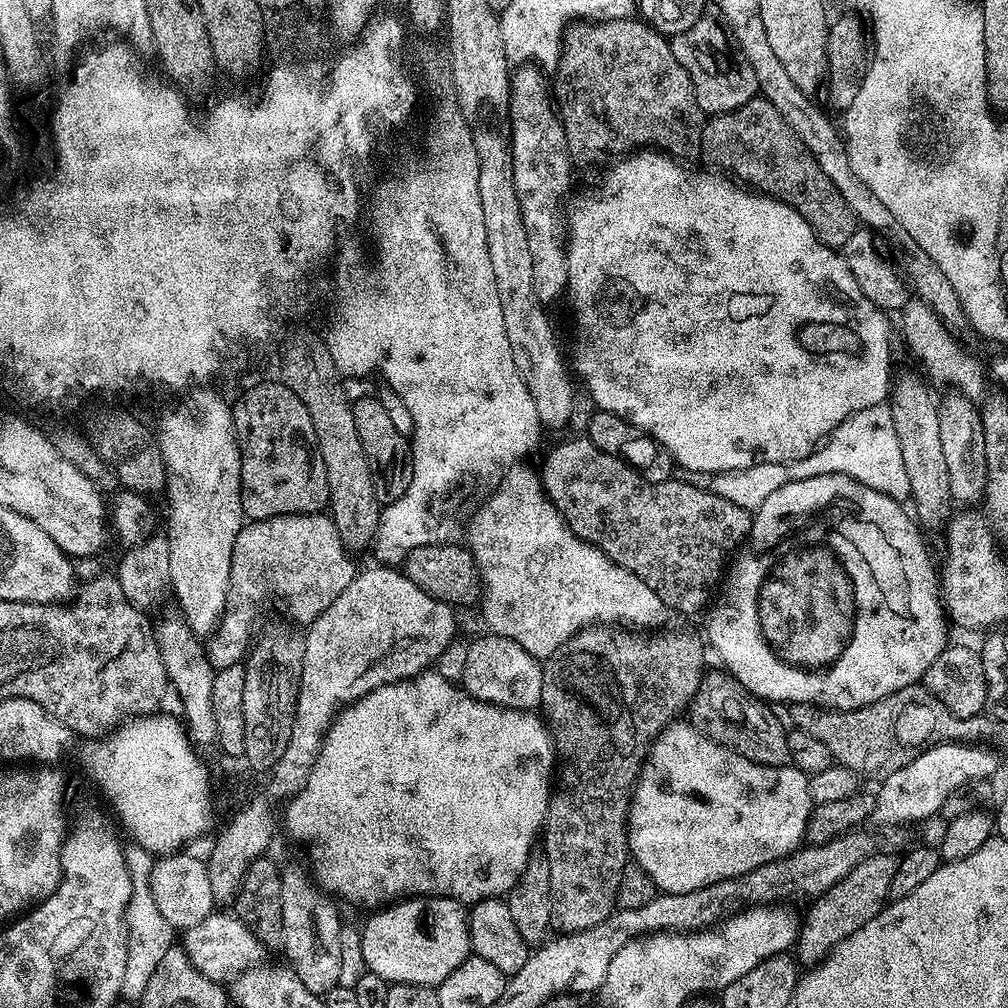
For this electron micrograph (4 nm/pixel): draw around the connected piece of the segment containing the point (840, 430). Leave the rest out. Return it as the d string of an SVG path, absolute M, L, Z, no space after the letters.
M891 407L867 408L858 410L848 416L821 443L816 451L806 458L782 464L755 464L733 472L717 472L711 477L710 491L718 494L718 498L726 498L726 502L734 502L734 506L742 506L755 510L778 490L778 486L786 486L792 480L801 480L822 474L842 474L870 486L870 490L878 490L890 498L901 502L912 495L908 468L902 466L902 446L900 437L894 431L894 418Z

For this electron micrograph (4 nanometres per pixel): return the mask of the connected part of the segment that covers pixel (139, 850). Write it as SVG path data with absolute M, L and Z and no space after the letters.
M132 842L129 845L124 848L124 857L126 858L126 874L130 874L132 893L124 911L124 931L128 935L128 945L126 946L126 972L122 974L120 996L136 1002L146 990L146 985L150 983L154 969L158 967L158 962L162 962L166 950L174 947L174 940L172 940L174 929L166 922L166 918L162 918L158 906L154 903L154 894L150 894L153 853L147 852L138 843Z

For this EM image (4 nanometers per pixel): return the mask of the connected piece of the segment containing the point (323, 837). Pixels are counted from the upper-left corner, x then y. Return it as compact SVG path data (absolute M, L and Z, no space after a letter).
M425 670L419 675L411 678L401 678L391 682L381 683L379 687L373 688L371 691L365 692L359 698L353 699L351 702L345 703L332 717L331 723L328 725L327 731L324 733L320 742L320 749L315 754L311 768L307 772L300 792L288 804L288 809L284 812L284 822L282 824L288 827L288 832L300 844L308 847L308 860L312 863L310 867L310 875L317 885L329 896L337 901L345 900L348 904L357 904L360 908L368 908L367 910L379 910L393 902L399 901L401 898L431 898L433 896L451 896L453 900L459 900L465 906L471 906L478 903L479 900L490 900L493 898L507 897L510 889L516 885L516 879L520 877L521 870L525 866L525 862L530 854L532 846L530 840L536 831L541 829L544 823L544 817L548 814L548 797L550 795L550 784L548 788L548 779L554 776L554 749L552 746L552 738L548 735L548 729L541 717L532 710L521 710L519 708L502 708L499 704L487 704L481 700L475 700L470 693L456 688L449 677L441 674L439 671Z

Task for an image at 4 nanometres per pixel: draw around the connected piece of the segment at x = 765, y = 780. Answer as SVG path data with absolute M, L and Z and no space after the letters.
M673 719L665 724L664 728L657 733L655 739L648 745L646 755L640 766L638 779L630 795L626 829L631 859L638 866L642 866L642 870L646 870L646 874L650 874L650 878L661 893L670 896L686 894L699 888L708 888L719 880L732 880L735 876L753 872L758 866L769 864L771 860L780 860L783 856L789 855L793 850L801 847L805 824L810 818L814 807L810 798L810 790L808 789L808 777L809 773L791 766L755 764L750 758L746 758L742 754L714 742L706 734L702 734L697 730L687 719Z

